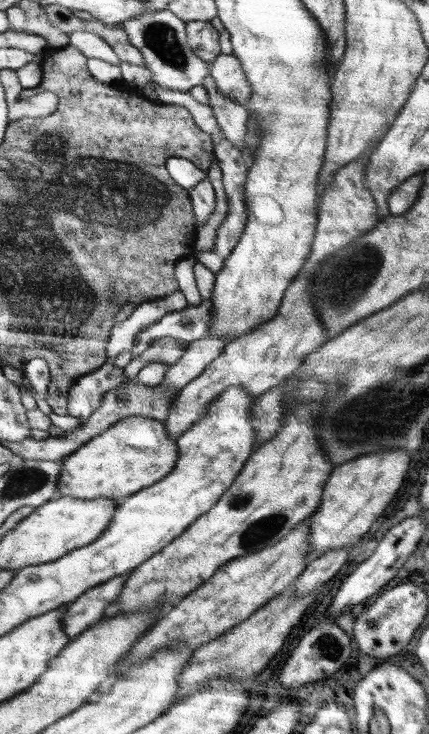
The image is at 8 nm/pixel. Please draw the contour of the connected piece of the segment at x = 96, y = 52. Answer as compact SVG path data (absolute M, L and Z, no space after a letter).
M75 31L68 38L68 45L82 52L88 61L99 59L103 62L120 66L121 61L115 54L114 49L110 47L110 44L104 42L100 36L96 36L91 32Z

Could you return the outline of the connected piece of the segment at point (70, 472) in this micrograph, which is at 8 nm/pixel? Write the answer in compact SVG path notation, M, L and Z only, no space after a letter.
M141 414L131 416L94 435L65 458L56 497L124 500L162 480L177 460L177 442L167 435L163 421Z

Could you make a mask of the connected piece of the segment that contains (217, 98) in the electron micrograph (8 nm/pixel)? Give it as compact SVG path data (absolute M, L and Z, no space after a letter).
M211 73L204 77L201 85L208 92L209 107L213 110L224 138L243 150L243 138L246 136L246 125L250 116L247 106L218 92Z

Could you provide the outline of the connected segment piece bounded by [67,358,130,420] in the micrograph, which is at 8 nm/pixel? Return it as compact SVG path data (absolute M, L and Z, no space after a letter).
M112 358L94 372L81 376L70 389L67 409L70 416L87 419L101 404L109 390L129 384L129 378L118 368Z

